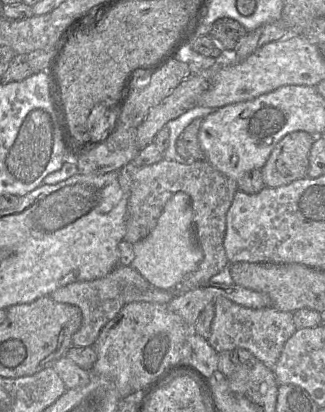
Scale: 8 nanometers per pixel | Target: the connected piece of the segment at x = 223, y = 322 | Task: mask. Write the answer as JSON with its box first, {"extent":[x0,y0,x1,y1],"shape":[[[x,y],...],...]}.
{"extent":[207,296,297,370],"shape":[[[219,296],[213,301],[215,315],[207,338],[210,346],[219,354],[235,349],[246,349],[260,360],[267,368],[273,370],[279,360],[287,340],[297,330],[293,312],[270,308],[248,308]]]}

